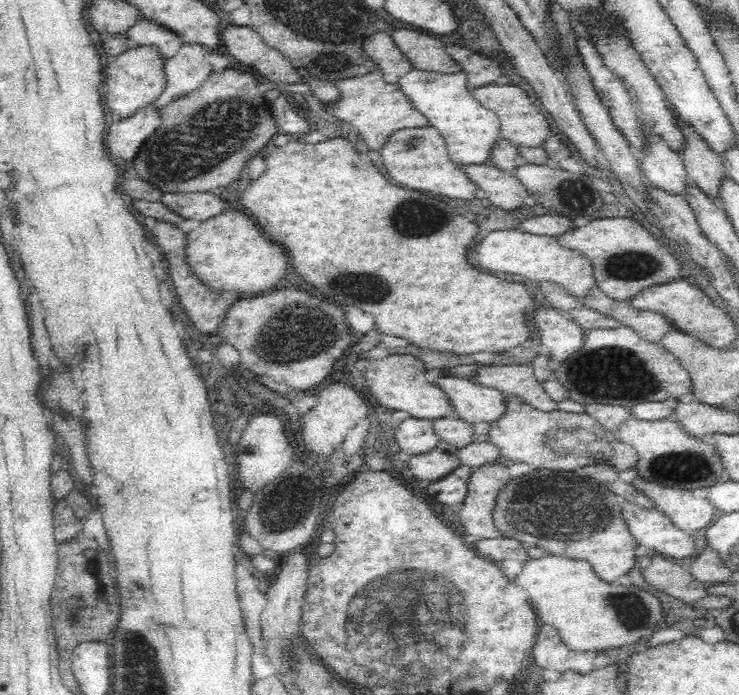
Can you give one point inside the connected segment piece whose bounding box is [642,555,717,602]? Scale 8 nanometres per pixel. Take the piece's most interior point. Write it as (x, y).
(676, 578)

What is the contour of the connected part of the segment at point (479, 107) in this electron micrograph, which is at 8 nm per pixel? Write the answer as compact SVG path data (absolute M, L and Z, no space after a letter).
M414 69L400 78L402 89L412 97L418 110L428 116L430 125L436 127L448 143L452 160L461 165L487 164L496 142L502 139L502 119L494 109L484 107L482 101L468 87L468 73L439 73Z

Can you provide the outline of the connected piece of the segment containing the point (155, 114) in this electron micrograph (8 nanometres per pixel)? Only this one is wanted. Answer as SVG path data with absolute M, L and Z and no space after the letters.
M150 103L134 114L115 120L106 136L107 146L114 160L132 160L140 152L146 139L160 126L160 108Z

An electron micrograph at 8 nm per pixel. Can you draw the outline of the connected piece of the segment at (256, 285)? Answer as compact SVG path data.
M229 207L201 220L187 234L187 254L191 268L214 289L228 289L235 295L248 296L268 292L278 286L278 280L288 270L288 250L272 240L264 228L238 208Z

